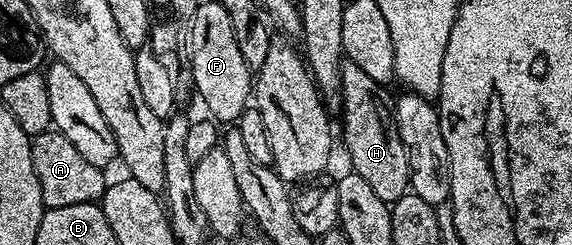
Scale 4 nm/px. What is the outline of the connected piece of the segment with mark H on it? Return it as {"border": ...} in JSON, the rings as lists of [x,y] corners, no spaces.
{"border":[[[345,59],[340,68],[340,98],[344,112],[344,144],[348,147],[351,171],[361,176],[374,189],[382,202],[391,205],[410,188],[408,151],[396,129],[394,96],[383,84],[374,82],[354,62]]]}

